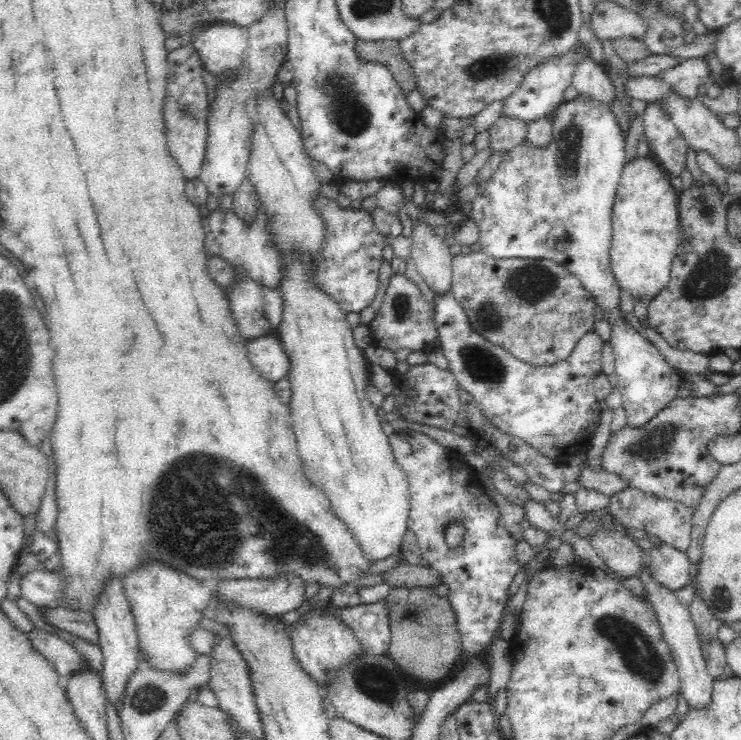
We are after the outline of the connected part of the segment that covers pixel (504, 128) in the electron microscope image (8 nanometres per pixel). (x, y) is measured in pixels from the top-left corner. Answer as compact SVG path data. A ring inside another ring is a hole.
M501 116L490 127L489 135L489 156L494 156L496 152L506 155L527 142L528 123L519 118Z

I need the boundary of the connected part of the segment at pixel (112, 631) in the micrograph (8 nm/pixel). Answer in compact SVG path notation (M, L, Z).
M114 578L106 584L102 596L98 598L94 606L93 616L98 631L97 645L103 654L101 670L101 687L105 692L107 704L117 711L120 710L126 694L126 686L134 672L142 667L141 654L139 653L138 635L134 616L130 610L128 598L126 598L123 581Z

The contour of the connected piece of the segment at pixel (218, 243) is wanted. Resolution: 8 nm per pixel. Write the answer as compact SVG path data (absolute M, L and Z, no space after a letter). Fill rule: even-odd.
M258 206L258 216L252 224L238 218L231 210L212 210L210 214L202 218L205 230L205 251L208 256L218 255L226 259L232 266L242 265L248 275L262 283L264 288L277 288L282 278L283 266L279 252L273 247L272 241L267 236L267 220L265 214Z

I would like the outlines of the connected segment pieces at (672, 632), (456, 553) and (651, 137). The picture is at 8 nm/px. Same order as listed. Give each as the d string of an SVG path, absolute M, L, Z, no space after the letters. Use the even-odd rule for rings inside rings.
M646 562L641 565L637 577L640 579L643 592L645 592L645 598L648 598L648 602L655 610L662 631L662 638L668 643L670 654L678 667L681 682L680 693L687 700L688 706L704 708L711 701L713 684L716 678L707 671L707 664L705 663L705 656L702 654L696 625L688 607L685 607L676 599L672 589L665 587L654 579L654 575L652 575L652 571L650 571L650 567L646 565Z
M414 431L395 432L393 435L389 436L388 440L392 445L392 450L394 456L396 457L396 462L402 467L403 472L406 474L407 482L409 483L410 510L407 528L413 530L415 533L421 550L421 558L428 562L428 566L438 571L438 574L442 575L442 583L448 584L449 586L449 593L447 597L450 599L450 605L452 605L452 607L454 607L454 611L456 611L458 618L458 631L460 631L463 650L468 650L471 655L477 655L481 652L484 653L488 646L488 642L490 642L490 638L492 638L496 627L499 625L502 609L504 608L504 603L506 602L506 596L508 596L508 588L510 588L510 584L514 582L514 578L516 578L516 574L518 574L518 570L521 568L518 559L516 559L517 540L508 532L505 522L502 520L498 505L494 503L494 501L492 501L491 498L486 495L486 493L484 494L484 492L482 492L482 488L480 488L480 482L474 486L473 482L471 482L472 474L466 474L464 470L454 470L454 472L452 472L452 466L450 466L450 464L452 464L452 456L448 454L447 449L443 448L433 439L430 439L430 437L427 435L424 435L424 433ZM452 519L456 519L458 523L462 523L462 525L466 527L464 540L462 540L462 544L460 544L458 548L450 548L446 544L444 538L444 528Z
M648 104L642 116L643 139L654 161L669 176L680 176L687 169L688 142L670 120L661 104Z

